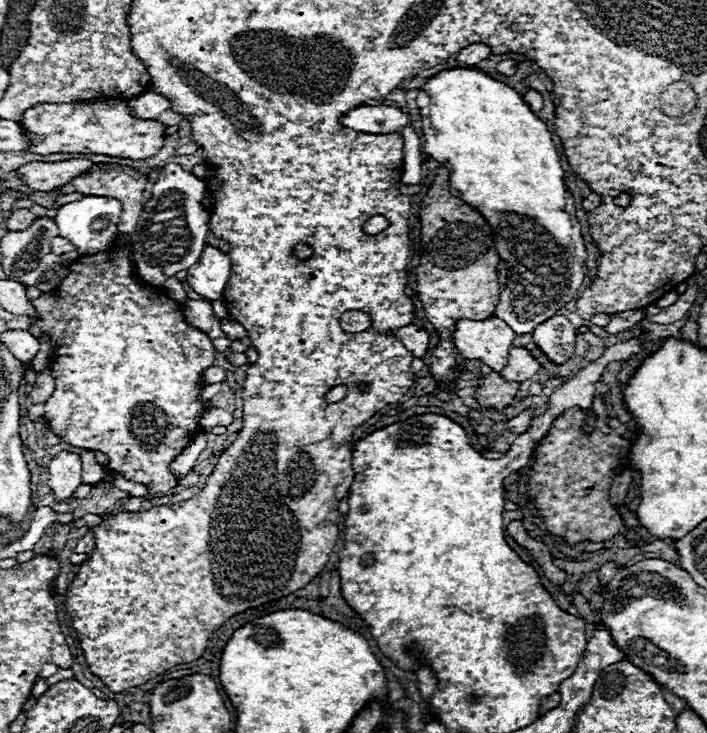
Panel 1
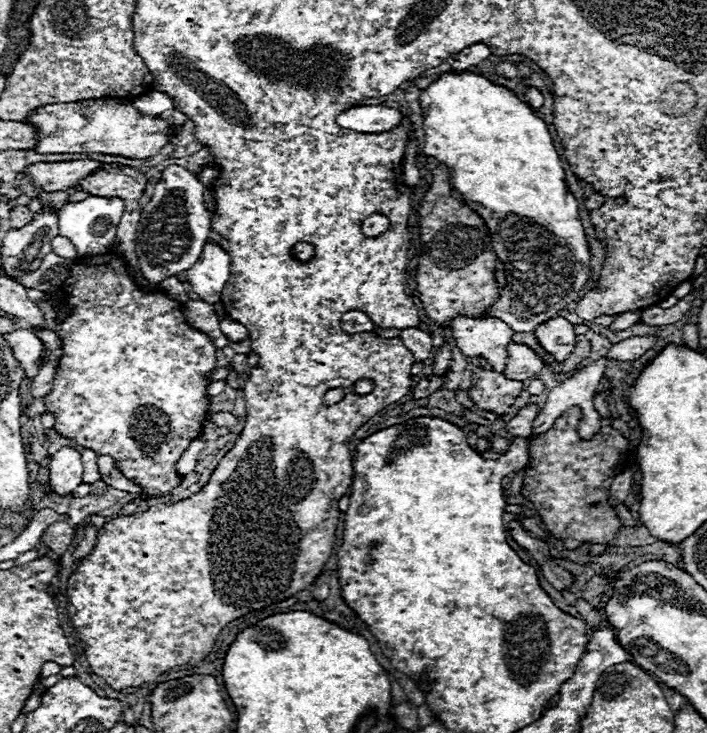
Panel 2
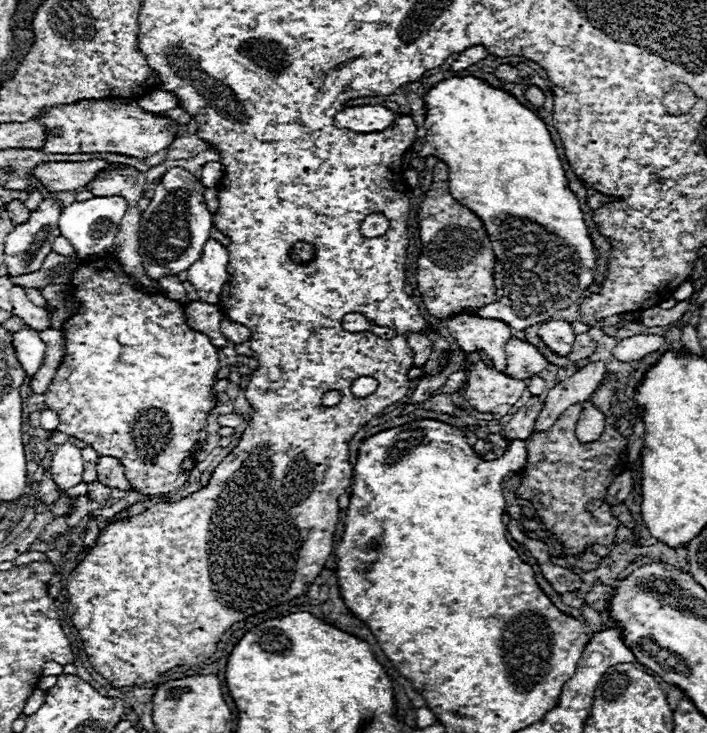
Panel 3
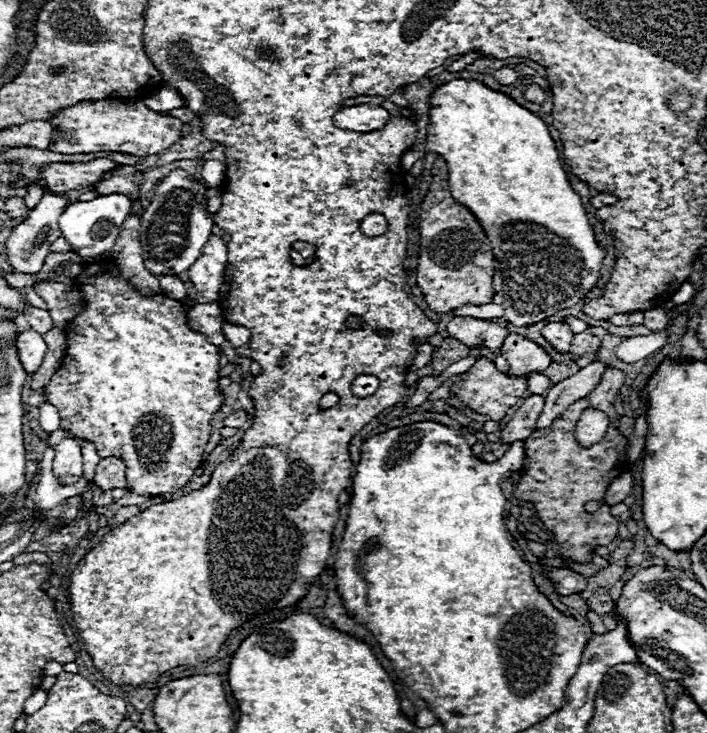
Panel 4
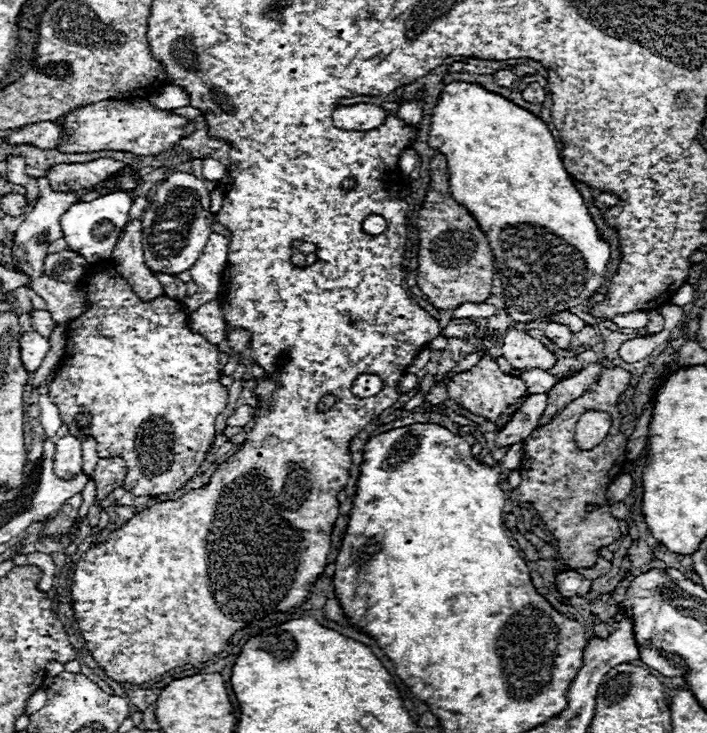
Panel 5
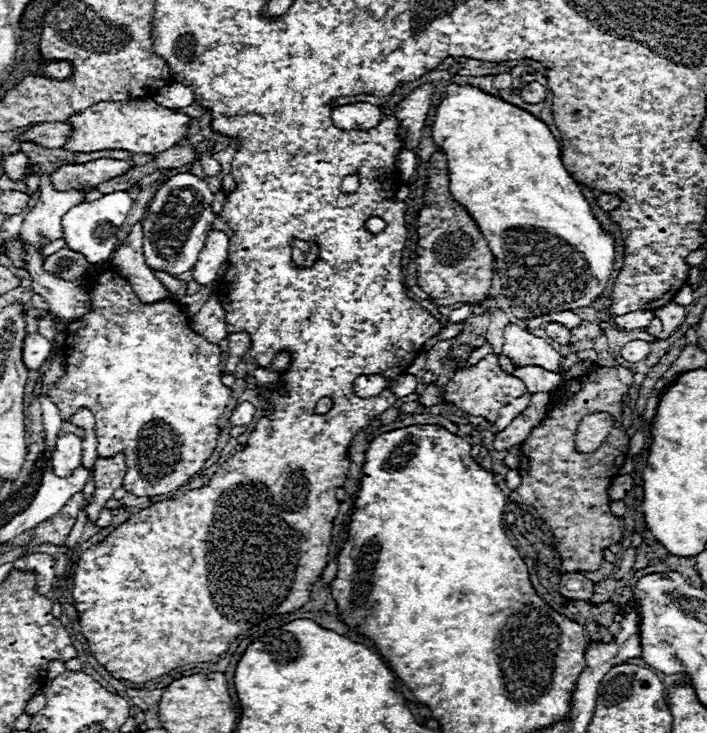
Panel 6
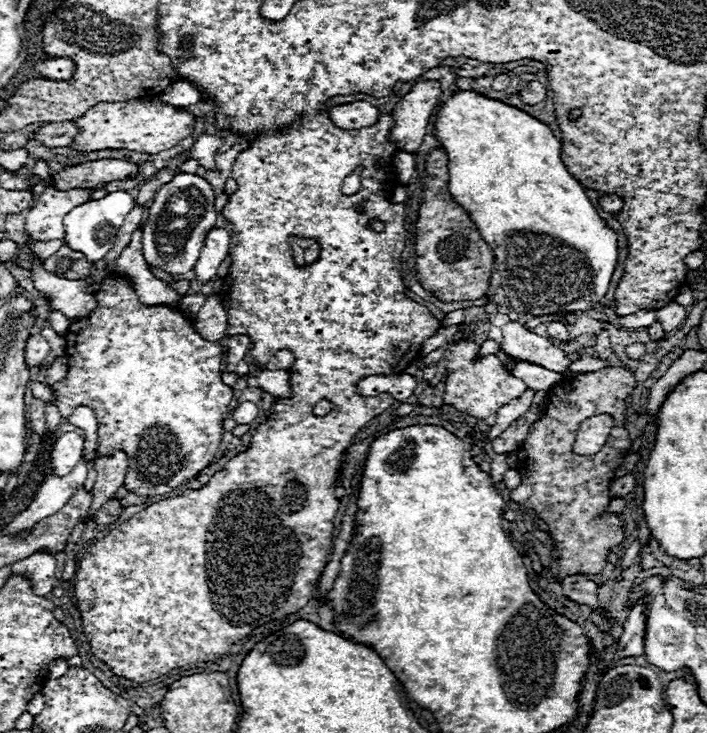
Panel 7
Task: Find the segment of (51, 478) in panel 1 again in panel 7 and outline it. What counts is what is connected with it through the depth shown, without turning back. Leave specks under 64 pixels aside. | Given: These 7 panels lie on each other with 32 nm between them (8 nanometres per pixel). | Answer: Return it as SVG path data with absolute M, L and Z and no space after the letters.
M66 432L56 438L54 450L50 454L52 470L56 476L66 476L74 470L74 466L82 460L84 450L84 438L76 432Z

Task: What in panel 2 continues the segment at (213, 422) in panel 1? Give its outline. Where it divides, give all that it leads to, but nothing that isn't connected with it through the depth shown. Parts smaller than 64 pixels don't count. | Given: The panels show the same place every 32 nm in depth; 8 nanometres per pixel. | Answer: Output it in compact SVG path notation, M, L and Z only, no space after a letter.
M212 412L212 414L208 414L208 418L216 424L216 426L234 426L238 420L236 420L236 416L234 414L230 414L230 412Z

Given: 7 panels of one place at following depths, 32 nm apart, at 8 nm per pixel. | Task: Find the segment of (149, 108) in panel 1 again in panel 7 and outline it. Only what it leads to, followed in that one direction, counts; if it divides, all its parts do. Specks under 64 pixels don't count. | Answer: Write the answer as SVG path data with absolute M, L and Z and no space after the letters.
M176 82L168 88L164 88L164 92L160 92L160 102L168 104L168 106L176 106L176 108L186 108L192 106L196 102L200 102L202 94L188 82Z

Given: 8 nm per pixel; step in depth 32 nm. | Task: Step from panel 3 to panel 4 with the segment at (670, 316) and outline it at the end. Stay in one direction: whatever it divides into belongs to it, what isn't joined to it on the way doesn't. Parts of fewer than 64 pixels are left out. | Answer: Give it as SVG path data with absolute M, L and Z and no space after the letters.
M652 308L652 310L644 312L644 326L650 330L660 330L660 328L668 326L668 312L662 308Z

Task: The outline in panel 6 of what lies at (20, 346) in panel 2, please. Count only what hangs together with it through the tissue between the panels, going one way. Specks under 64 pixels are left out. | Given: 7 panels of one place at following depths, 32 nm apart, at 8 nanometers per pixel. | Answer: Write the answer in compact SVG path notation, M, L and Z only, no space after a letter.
M36 332L26 334L22 352L24 352L24 364L28 364L28 370L38 370L46 360L46 356L50 354L50 342Z

